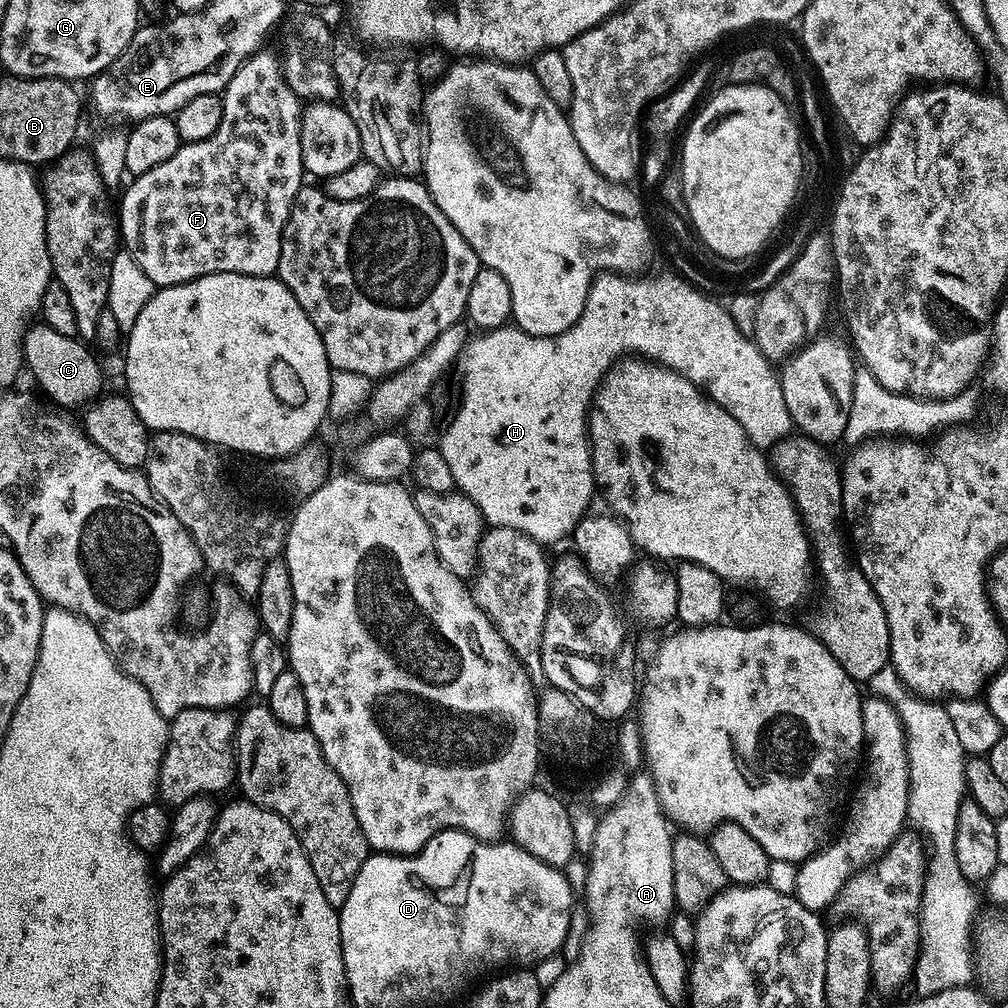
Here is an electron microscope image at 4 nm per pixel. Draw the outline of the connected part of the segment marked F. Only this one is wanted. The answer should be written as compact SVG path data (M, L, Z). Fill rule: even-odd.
M259 50L253 53L236 73L230 78L228 87L222 96L224 113L221 124L212 136L202 141L192 143L181 143L177 150L166 162L154 166L146 174L135 177L132 185L124 192L124 201L118 204L118 232L121 237L128 240L136 240L130 245L132 257L138 261L144 276L149 285L168 288L172 284L180 284L180 270L188 270L188 274L194 274L194 280L218 274L219 272L237 272L247 276L271 276L280 266L280 240L284 237L284 227L288 225L288 215L292 212L292 203L302 187L305 179L304 163L302 162L302 146L300 145L300 121L302 119L302 100L292 91L292 87L284 81L282 64L279 59L266 53L266 50Z

